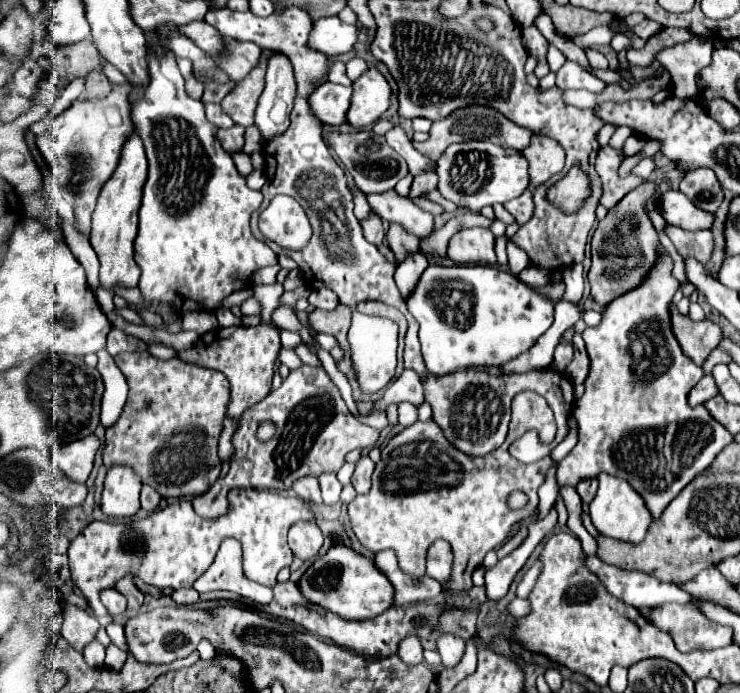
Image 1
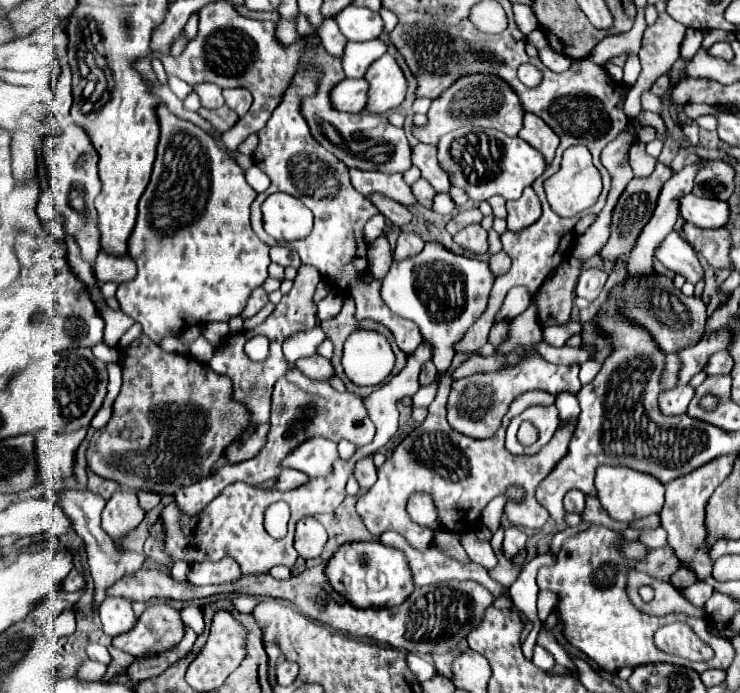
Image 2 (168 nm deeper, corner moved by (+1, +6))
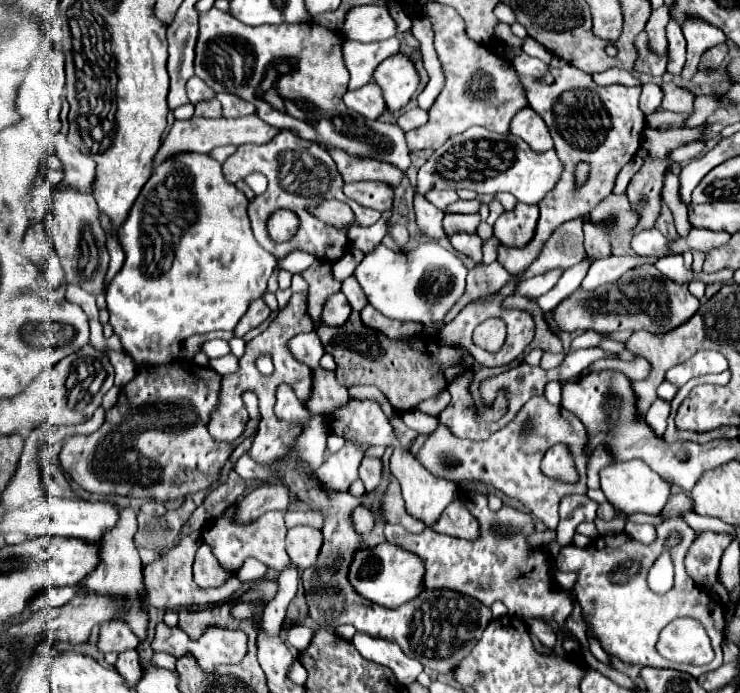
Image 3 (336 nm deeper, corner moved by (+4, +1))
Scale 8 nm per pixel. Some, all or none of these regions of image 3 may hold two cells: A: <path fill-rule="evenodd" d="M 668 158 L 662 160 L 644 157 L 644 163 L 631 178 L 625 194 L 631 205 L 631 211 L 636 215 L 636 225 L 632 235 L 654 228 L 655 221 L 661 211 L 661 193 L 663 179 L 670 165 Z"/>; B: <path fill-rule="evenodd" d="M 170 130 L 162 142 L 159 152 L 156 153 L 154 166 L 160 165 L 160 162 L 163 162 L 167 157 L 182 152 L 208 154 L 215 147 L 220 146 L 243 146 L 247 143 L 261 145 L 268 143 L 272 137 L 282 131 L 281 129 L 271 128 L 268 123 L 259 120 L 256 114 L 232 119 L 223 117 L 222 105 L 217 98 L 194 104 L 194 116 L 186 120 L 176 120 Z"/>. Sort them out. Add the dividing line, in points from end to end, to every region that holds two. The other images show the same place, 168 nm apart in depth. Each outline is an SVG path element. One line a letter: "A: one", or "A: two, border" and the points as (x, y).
A: one
B: two, border (194, 116), (200, 115), (213, 119), (222, 116)

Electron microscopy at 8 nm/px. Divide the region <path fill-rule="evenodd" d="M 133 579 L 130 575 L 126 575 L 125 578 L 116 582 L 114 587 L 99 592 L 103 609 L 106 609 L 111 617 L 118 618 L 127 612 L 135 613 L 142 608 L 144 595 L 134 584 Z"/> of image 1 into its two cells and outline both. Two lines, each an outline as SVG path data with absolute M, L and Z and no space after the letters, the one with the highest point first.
M126 575L125 578L116 582L114 586L115 589L126 598L127 612L131 613L139 611L144 603L144 595L140 592L138 586L134 584L133 579L134 578L130 577L130 575Z
M115 587L106 588L99 592L100 601L103 602L103 609L108 611L111 617L118 618L127 613L127 601Z

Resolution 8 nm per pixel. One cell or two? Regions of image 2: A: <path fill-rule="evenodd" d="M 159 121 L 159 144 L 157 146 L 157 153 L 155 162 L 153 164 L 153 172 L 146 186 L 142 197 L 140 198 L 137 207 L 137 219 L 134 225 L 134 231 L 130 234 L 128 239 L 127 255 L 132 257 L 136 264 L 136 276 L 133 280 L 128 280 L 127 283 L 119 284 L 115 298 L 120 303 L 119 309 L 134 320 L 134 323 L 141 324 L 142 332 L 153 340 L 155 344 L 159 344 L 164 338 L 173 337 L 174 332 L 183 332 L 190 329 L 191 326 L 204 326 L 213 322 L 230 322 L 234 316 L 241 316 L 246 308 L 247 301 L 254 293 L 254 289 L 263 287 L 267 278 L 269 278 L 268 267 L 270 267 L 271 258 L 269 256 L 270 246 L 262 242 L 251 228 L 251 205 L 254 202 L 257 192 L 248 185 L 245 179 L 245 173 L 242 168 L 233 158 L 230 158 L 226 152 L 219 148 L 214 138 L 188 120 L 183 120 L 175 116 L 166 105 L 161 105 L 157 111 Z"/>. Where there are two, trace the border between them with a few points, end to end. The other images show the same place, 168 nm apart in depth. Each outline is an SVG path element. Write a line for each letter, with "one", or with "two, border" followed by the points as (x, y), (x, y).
A: one

